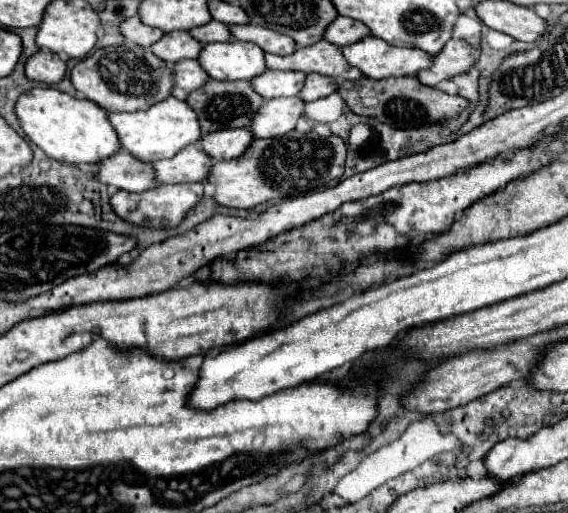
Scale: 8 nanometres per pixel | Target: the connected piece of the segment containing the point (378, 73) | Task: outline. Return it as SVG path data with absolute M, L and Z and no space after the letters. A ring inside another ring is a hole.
M365 36L363 40L343 46L347 62L363 72L363 76L381 80L389 76L415 76L415 72L429 68L433 56L417 48L397 48L381 38Z

